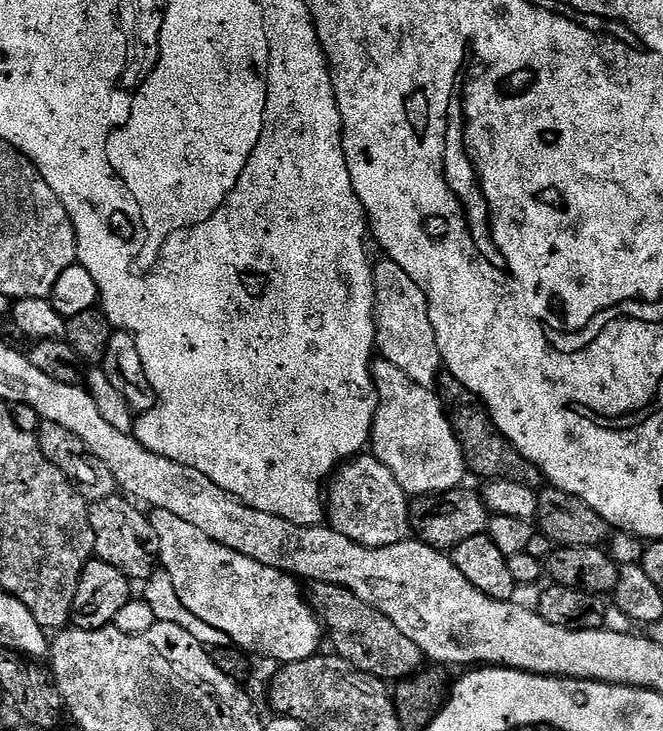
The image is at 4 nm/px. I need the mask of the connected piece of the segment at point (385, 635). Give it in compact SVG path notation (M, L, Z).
M312 584L310 603L320 619L323 631L332 639L331 651L347 662L349 669L365 672L385 682L399 682L421 671L426 657L423 652L374 606L362 602L350 590L333 584Z

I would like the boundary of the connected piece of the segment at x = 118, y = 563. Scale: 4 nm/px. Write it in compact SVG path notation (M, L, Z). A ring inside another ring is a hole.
M120 494L95 501L88 509L90 526L96 539L95 555L110 566L122 570L122 574L132 582L146 581L157 572L160 563L158 538L154 534L154 526L151 519L145 513L143 516L139 510L141 511L131 499Z

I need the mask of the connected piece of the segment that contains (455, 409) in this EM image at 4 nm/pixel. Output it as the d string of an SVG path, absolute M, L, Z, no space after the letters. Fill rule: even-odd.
M447 370L441 371L438 381L438 395L445 412L448 413L448 421L452 424L454 434L458 438L458 446L462 446L464 462L469 473L481 476L481 481L505 480L506 482L518 482L522 486L530 486L539 489L545 483L544 474L534 462L526 459L513 444L498 430L498 426L488 413L488 408L479 400L454 374Z

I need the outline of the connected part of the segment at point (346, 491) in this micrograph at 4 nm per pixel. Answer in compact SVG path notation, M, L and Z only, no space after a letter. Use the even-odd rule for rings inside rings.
M371 454L344 461L327 481L326 520L338 534L367 548L394 546L413 535L408 493L398 486L392 471Z

